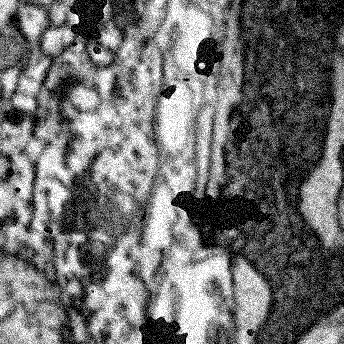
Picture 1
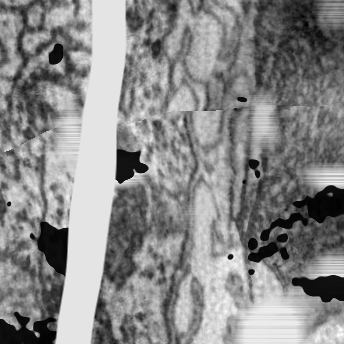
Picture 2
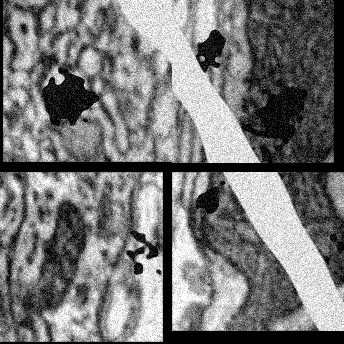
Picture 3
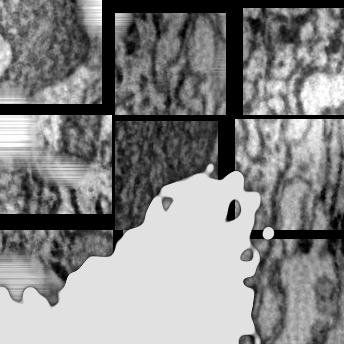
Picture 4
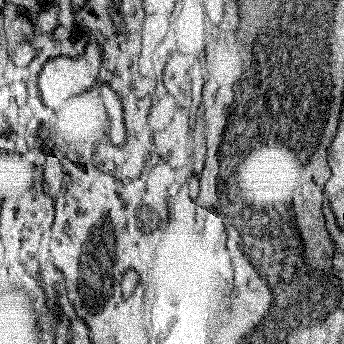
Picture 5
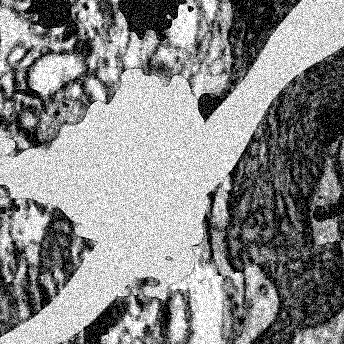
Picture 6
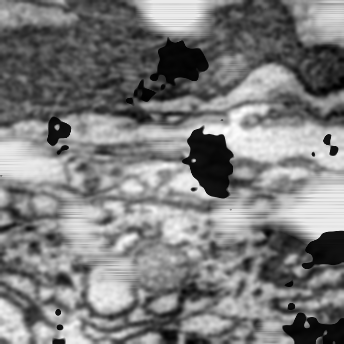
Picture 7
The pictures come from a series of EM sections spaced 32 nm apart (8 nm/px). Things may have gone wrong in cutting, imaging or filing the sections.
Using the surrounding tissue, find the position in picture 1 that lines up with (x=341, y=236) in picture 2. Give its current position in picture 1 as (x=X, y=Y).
(x=301, y=237)

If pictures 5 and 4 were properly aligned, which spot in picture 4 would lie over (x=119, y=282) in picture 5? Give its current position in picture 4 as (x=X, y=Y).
(x=101, y=146)

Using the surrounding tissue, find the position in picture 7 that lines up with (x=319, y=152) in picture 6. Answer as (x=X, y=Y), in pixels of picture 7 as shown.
(x=116, y=6)

